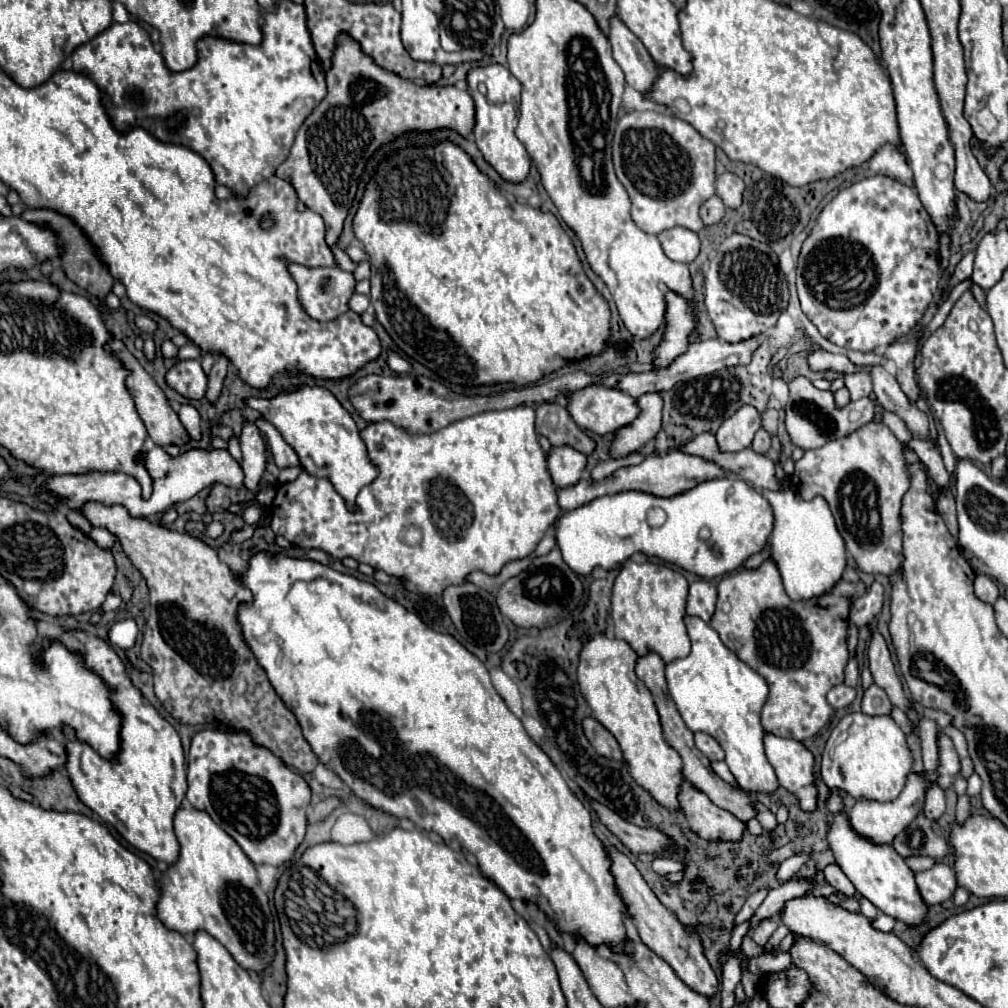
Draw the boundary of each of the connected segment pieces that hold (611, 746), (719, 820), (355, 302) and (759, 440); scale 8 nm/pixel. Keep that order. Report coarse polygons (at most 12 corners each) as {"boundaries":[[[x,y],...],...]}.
{"boundaries":[[[594,717],[582,725],[602,757],[624,761],[618,741]],[[680,783],[688,827],[708,841],[740,841],[744,823]],[[354,293],[348,301],[354,313],[364,313],[370,305],[368,295]],[[766,429],[754,435],[752,449],[766,453],[770,449],[770,435]]]}

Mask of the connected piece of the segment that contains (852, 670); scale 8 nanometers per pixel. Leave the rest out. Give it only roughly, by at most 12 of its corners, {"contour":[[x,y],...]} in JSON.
{"contour":[[856,657],[844,669],[846,685],[856,687],[860,679]]}

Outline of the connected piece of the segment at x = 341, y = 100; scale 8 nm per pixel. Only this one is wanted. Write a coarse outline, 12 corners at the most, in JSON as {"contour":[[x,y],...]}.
{"contour":[[336,37],[328,95],[276,169],[332,247],[372,153],[474,129],[454,85],[416,85]]}

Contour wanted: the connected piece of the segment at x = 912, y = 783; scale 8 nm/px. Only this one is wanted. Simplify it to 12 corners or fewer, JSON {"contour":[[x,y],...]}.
{"contour":[[910,773],[894,801],[858,799],[852,827],[890,843],[922,813],[930,781]]}

